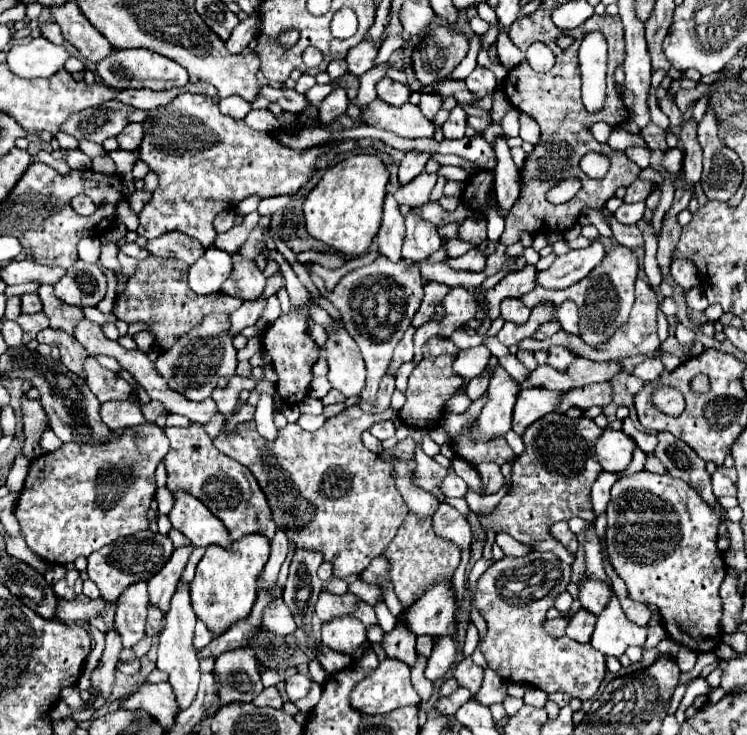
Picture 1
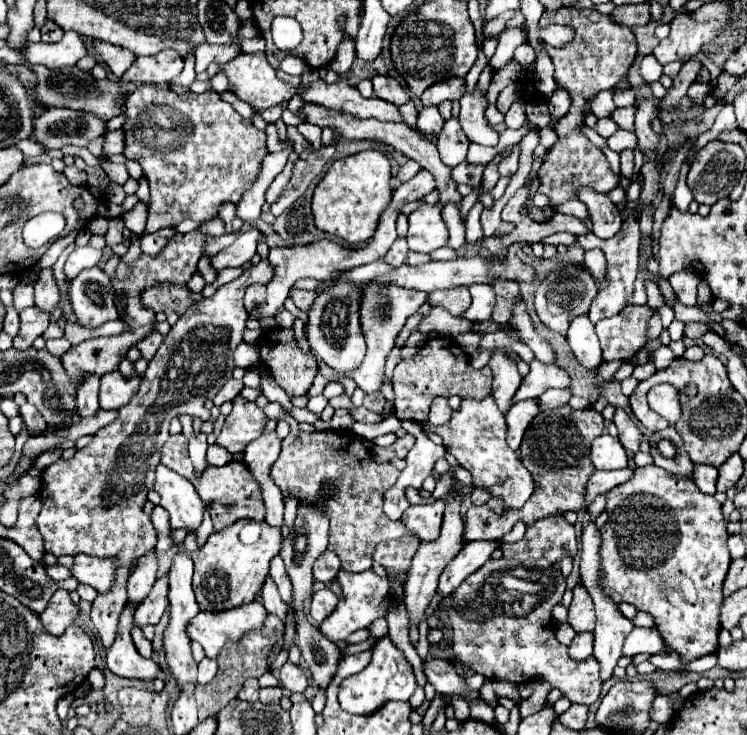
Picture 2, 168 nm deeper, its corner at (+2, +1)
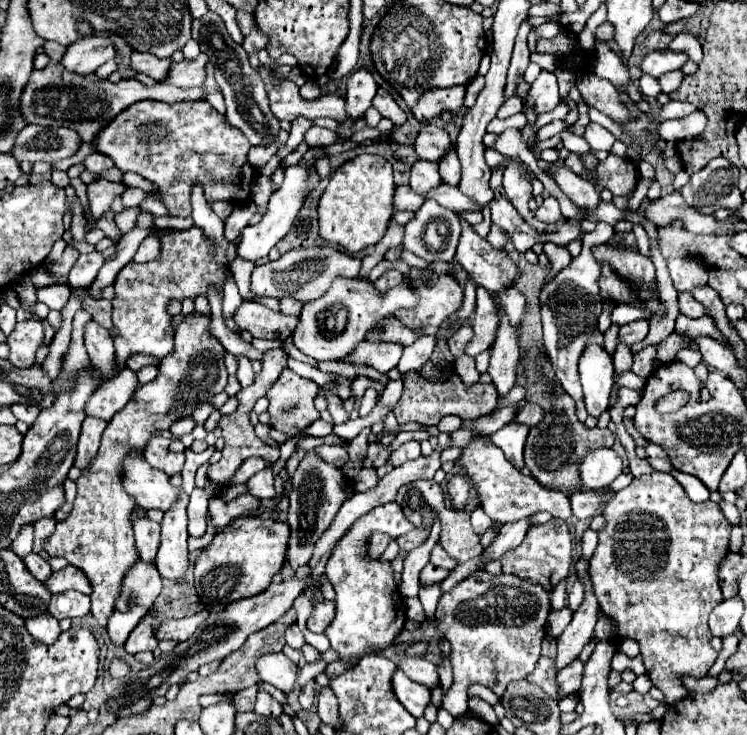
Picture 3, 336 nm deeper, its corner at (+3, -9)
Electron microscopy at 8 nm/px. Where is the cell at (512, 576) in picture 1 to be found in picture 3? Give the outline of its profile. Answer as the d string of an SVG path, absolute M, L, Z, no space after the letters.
M485 570L461 580L437 604L437 628L451 644L453 686L443 696L443 708L451 716L463 716L467 690L471 684L483 684L495 694L503 694L511 682L527 678L539 662L545 640L545 624L551 612L549 592L513 574L489 574Z

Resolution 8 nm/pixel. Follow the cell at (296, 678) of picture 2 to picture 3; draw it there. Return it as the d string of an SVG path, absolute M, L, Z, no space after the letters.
M265 654L257 660L257 672L259 678L273 684L275 688L279 688L281 692L289 694L295 688L295 680L299 674L299 668L283 654Z

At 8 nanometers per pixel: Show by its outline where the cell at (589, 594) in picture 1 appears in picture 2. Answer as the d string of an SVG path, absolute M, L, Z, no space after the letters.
M574 588L574 600L570 604L568 612L568 624L574 628L574 632L592 632L594 630L594 604L590 594L586 594L586 588Z

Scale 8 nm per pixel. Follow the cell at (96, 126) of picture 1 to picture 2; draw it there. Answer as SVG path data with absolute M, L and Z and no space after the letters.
M52 108L36 118L32 140L40 142L44 148L62 148L66 144L86 146L90 140L104 136L106 122L80 110Z

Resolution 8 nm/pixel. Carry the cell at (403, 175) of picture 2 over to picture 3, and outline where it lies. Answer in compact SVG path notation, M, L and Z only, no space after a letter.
M397 186L395 188L395 210L413 210L417 212L417 208L423 204L423 198L417 196L409 186Z

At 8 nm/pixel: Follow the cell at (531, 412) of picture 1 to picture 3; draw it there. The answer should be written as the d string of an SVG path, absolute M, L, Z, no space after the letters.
M509 422L505 428L497 430L491 436L491 442L497 444L503 454L507 456L507 460L519 470L523 468L523 446L525 446L525 438L529 434L529 426L527 424L519 424L519 422Z

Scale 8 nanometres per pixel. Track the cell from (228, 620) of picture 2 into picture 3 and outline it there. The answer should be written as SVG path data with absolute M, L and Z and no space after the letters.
M203 608L201 612L189 616L189 618L183 618L183 620L167 620L163 622L155 634L157 634L157 640L175 640L175 642L185 642L189 640L189 636L199 628L199 622L203 622L205 618L209 616L209 610Z

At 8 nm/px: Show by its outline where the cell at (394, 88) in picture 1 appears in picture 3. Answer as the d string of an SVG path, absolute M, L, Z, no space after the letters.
M385 88L377 90L377 94L373 98L373 106L381 112L383 118L389 118L395 124L405 124L405 120L407 120L405 112L399 108L399 104L395 102L395 98Z

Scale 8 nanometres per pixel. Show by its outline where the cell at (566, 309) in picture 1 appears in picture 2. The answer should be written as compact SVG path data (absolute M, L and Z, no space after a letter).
M586 316L572 320L568 328L568 344L582 368L586 368L588 372L596 372L602 366L602 348L594 332L594 324Z

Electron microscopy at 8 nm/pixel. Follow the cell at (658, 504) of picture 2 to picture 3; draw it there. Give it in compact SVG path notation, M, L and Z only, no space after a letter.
M653 472L633 478L633 482L615 492L603 510L605 528L599 530L599 544L591 558L589 578L601 610L617 622L615 634L623 638L635 638L641 646L647 676L657 686L665 702L677 704L689 696L683 686L683 678L703 678L713 666L717 652L709 644L713 634L709 632L707 618L711 610L723 600L719 586L719 564L729 554L731 524L723 516L719 504L713 500L695 504L685 494L683 486L671 476Z

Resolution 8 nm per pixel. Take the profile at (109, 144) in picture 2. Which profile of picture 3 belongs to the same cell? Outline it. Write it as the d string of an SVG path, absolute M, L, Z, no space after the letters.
M93 152L91 156L87 156L83 164L85 164L85 168L87 168L89 172L93 172L93 174L99 174L99 172L109 170L109 168L113 168L113 166L115 166L115 164L113 164L113 160L109 160L109 156L99 154L99 152Z

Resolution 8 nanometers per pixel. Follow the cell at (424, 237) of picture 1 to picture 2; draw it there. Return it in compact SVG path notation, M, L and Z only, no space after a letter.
M424 204L408 216L408 248L412 252L430 254L448 244L448 226L442 220L442 206Z

